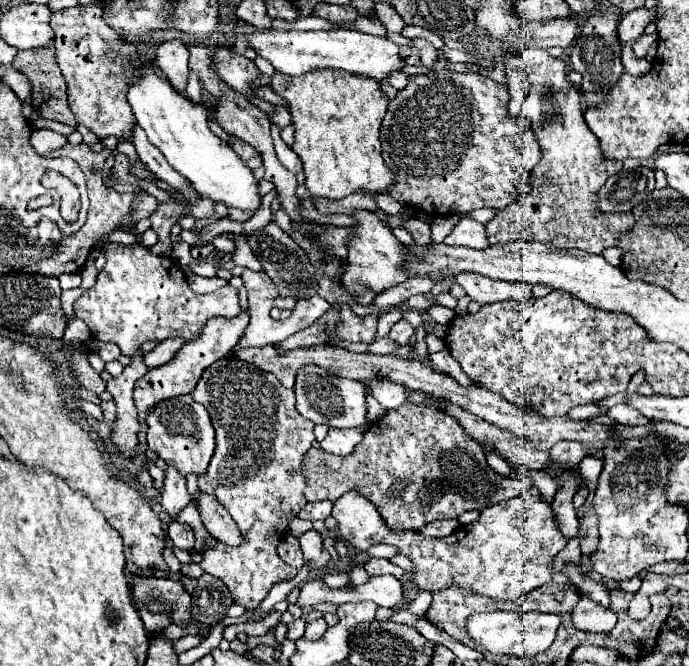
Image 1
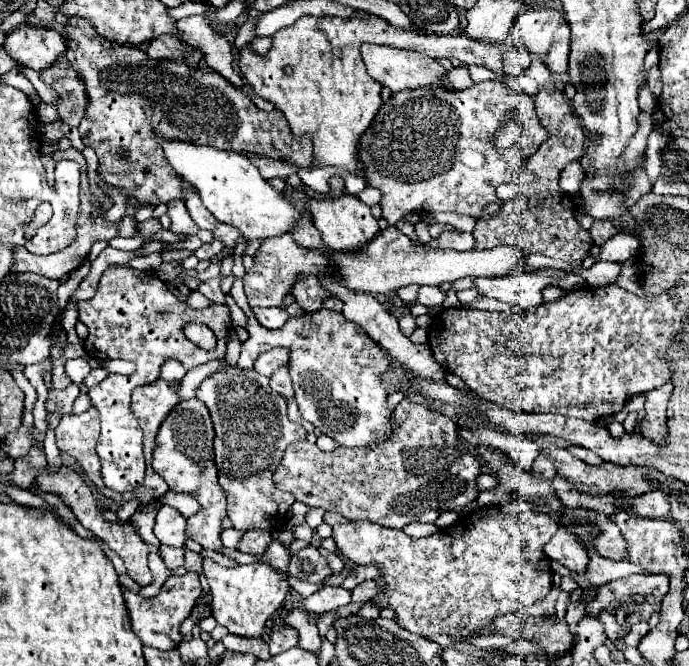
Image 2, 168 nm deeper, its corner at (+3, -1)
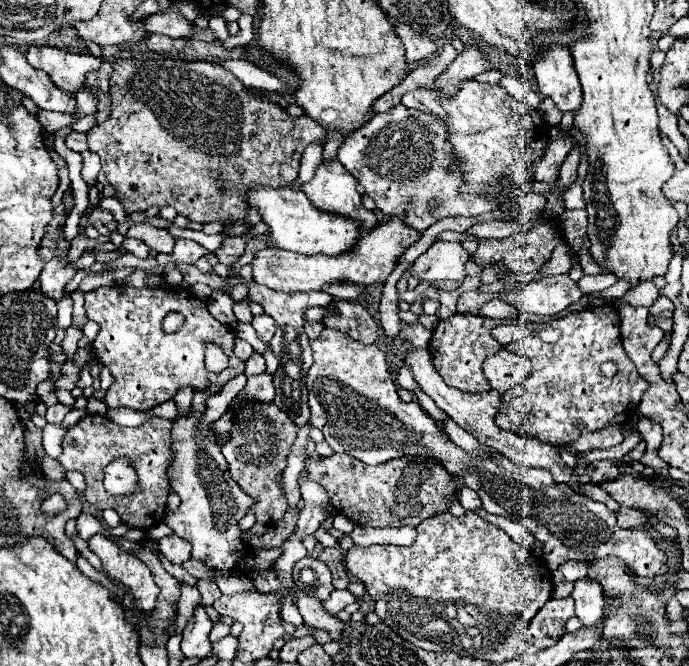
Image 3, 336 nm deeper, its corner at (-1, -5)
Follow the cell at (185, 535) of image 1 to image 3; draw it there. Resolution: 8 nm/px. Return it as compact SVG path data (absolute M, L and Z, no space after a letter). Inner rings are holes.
M199 582L197 588L201 592L201 604L203 606L211 606L221 596L221 592L219 592L215 582Z

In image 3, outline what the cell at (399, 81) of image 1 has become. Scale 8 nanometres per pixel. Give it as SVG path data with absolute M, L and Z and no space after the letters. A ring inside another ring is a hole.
M503 76L499 85L513 96L517 101L523 102L526 95L531 91L531 84L529 82L520 82L515 77Z

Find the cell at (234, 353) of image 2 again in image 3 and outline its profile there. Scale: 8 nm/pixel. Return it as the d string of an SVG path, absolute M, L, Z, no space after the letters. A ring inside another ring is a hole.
M193 396L191 414L173 420L173 462L167 468L167 476L179 494L181 504L177 510L169 512L163 522L173 528L179 538L191 542L191 558L205 562L213 570L231 572L249 554L239 520L253 508L255 500L229 476L227 460L223 458L219 444L211 444L211 436L207 436L207 430L199 426L205 400L205 396Z

